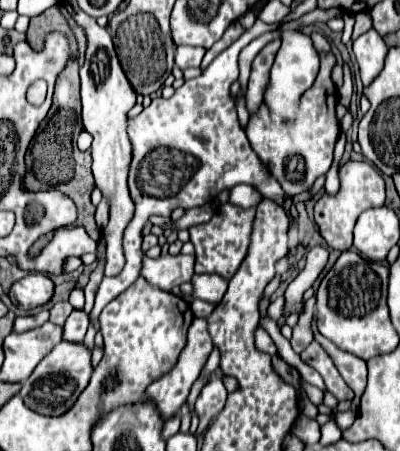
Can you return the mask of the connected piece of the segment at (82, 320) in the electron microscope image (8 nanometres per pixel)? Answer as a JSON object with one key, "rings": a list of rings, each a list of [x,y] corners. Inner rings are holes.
{"rings":[[[73,310],[63,326],[63,330],[65,330],[63,338],[73,340],[73,342],[81,342],[85,338],[87,326],[89,326],[89,314],[85,310]]]}

